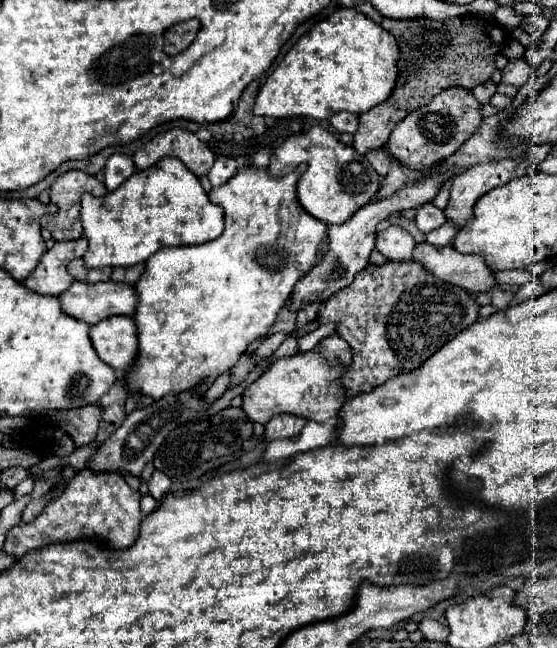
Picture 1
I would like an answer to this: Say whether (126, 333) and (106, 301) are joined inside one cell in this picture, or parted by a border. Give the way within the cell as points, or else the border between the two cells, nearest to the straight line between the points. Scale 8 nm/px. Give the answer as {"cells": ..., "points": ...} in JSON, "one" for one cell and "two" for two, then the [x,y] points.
{"cells":"two","points":[[90,326],[93,326],[94,324],[99,324],[102,320],[110,318],[110,316],[124,315],[132,317]]}

